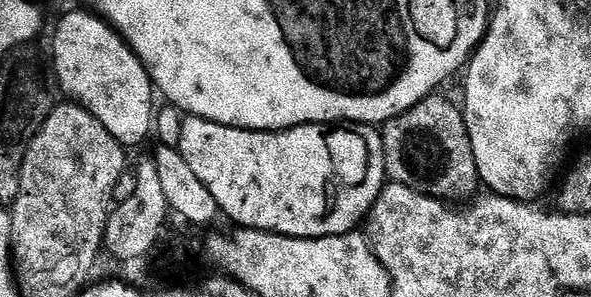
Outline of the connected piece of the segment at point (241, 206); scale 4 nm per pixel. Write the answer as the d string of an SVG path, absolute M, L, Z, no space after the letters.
M185 115L182 121L182 139L179 146L183 161L191 165L191 173L207 185L207 193L215 197L218 212L237 222L238 228L250 227L256 231L270 231L273 235L286 235L292 239L322 239L332 235L347 235L358 230L359 224L368 216L375 205L379 193L384 189L387 176L385 174L385 158L381 133L373 125L322 125L319 123L304 123L302 127L290 127L288 131L244 131L238 127L219 125L215 121L207 121L198 115Z

